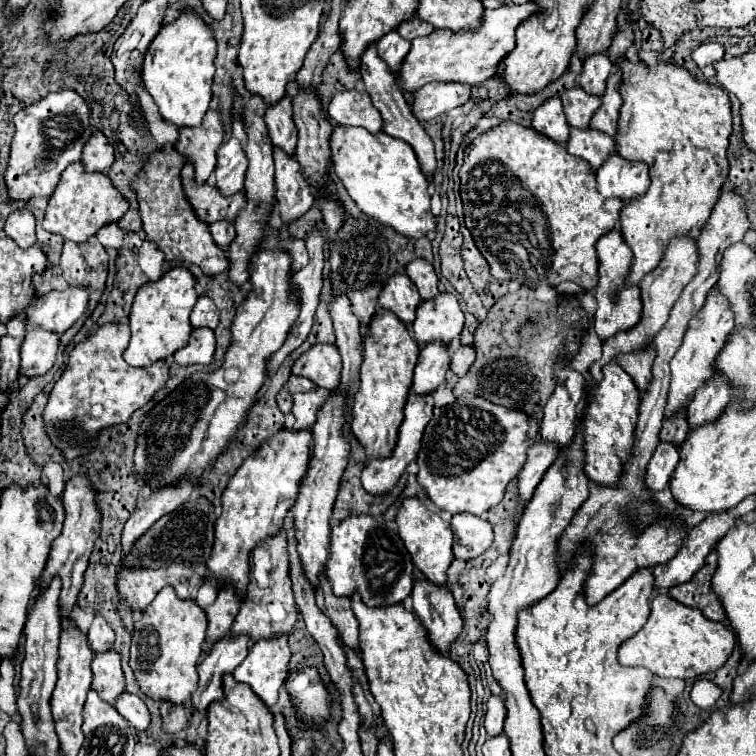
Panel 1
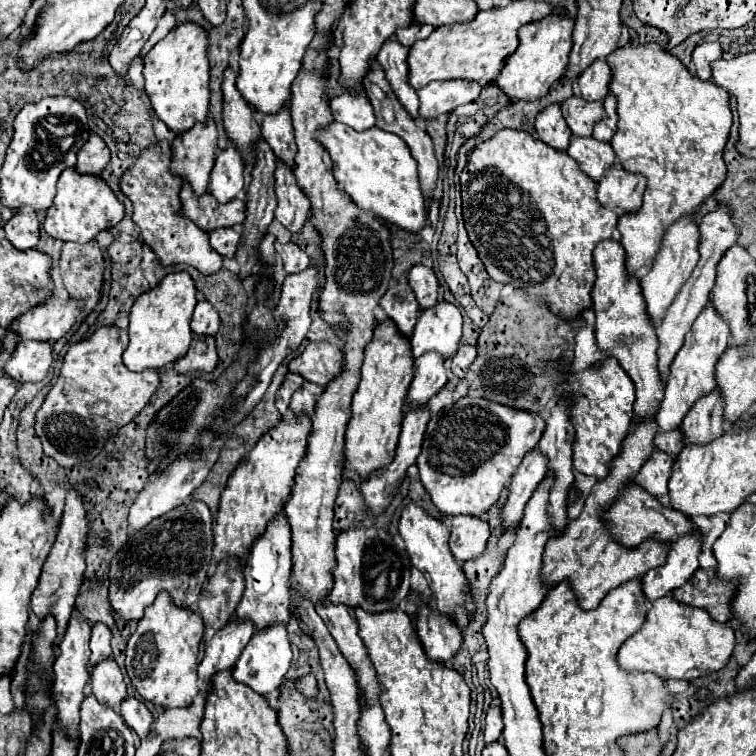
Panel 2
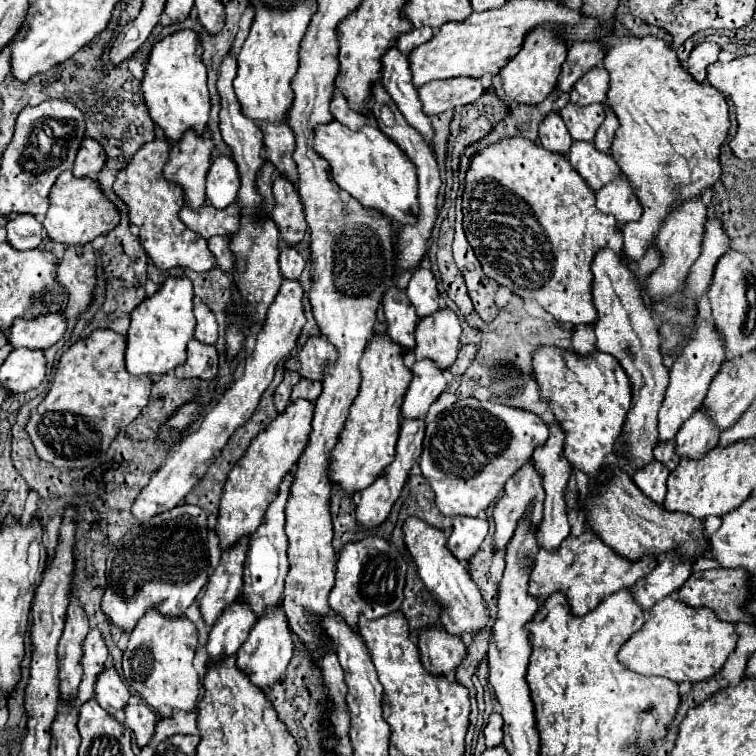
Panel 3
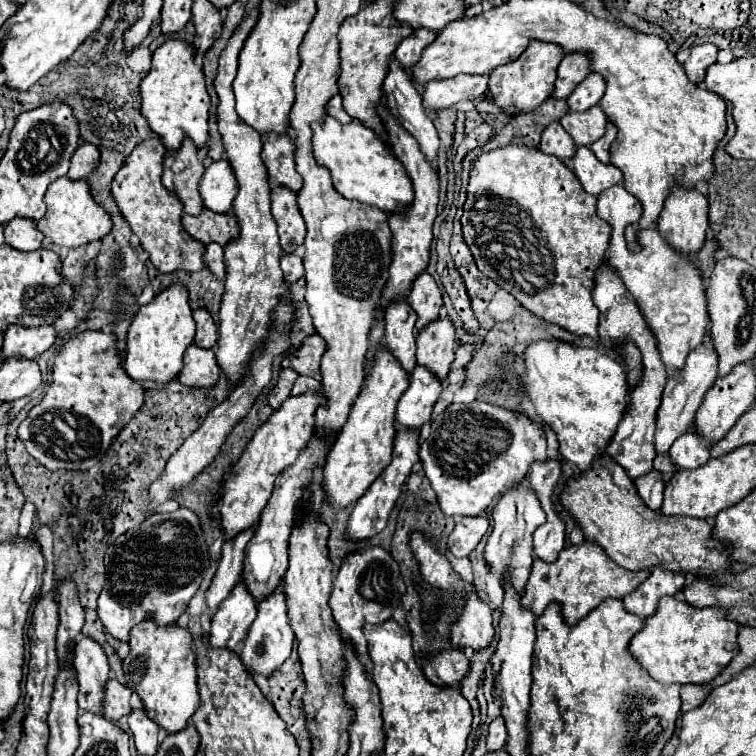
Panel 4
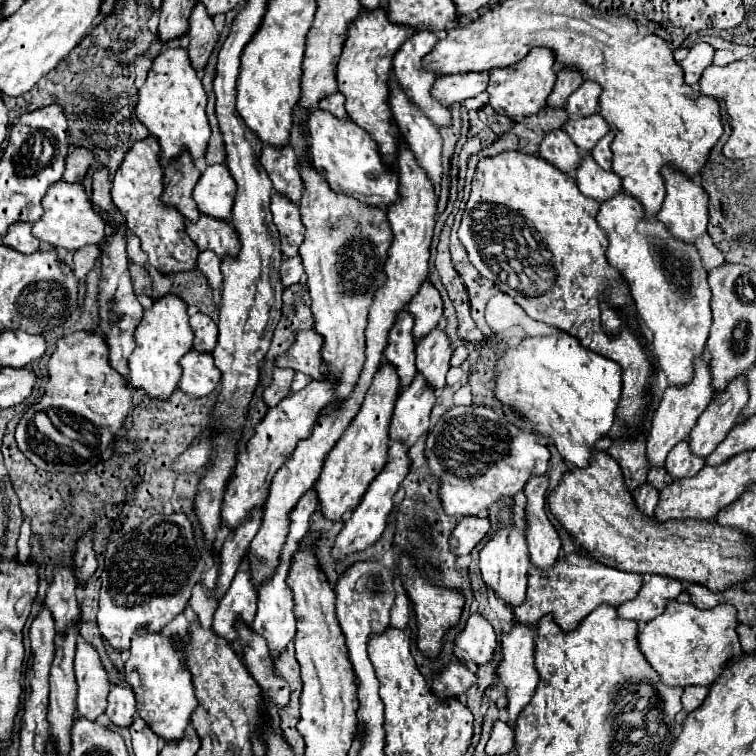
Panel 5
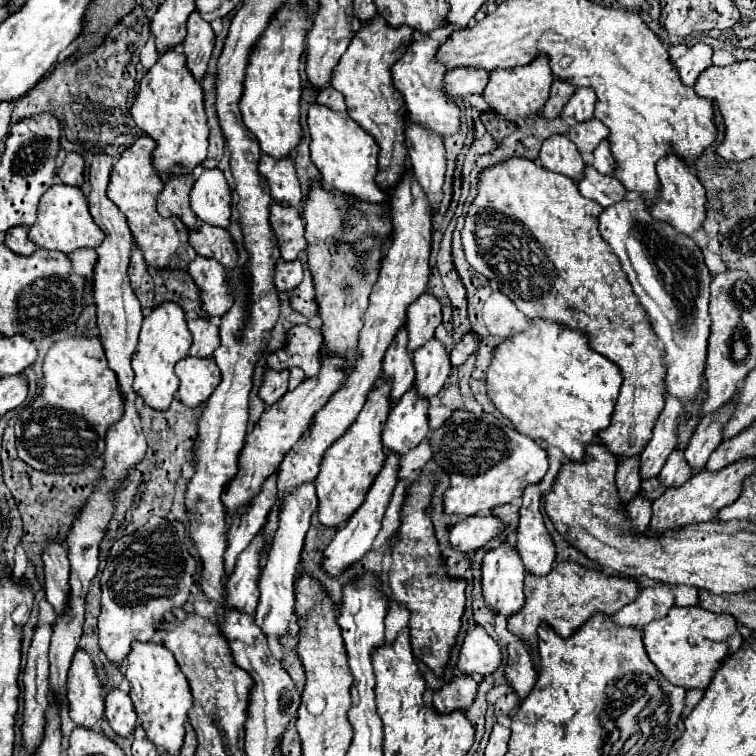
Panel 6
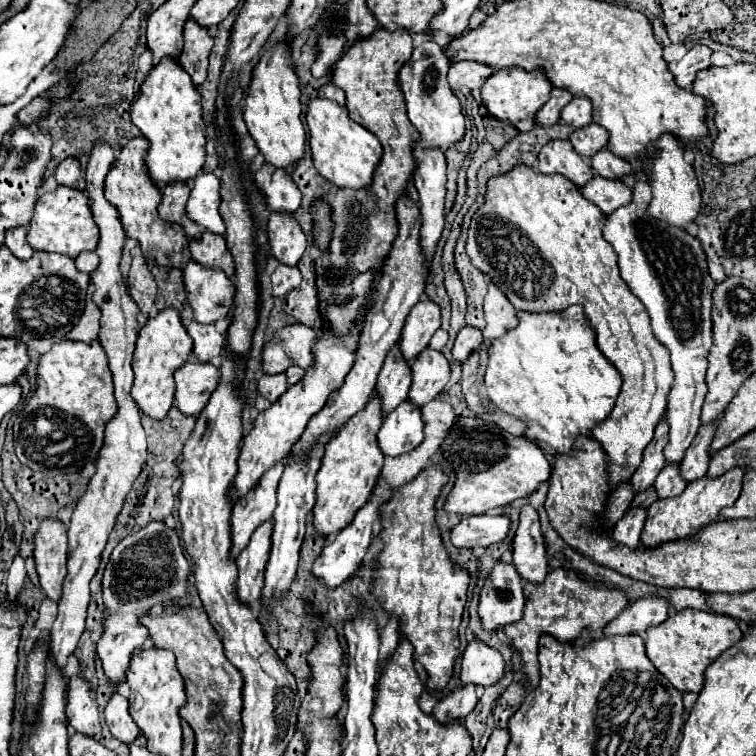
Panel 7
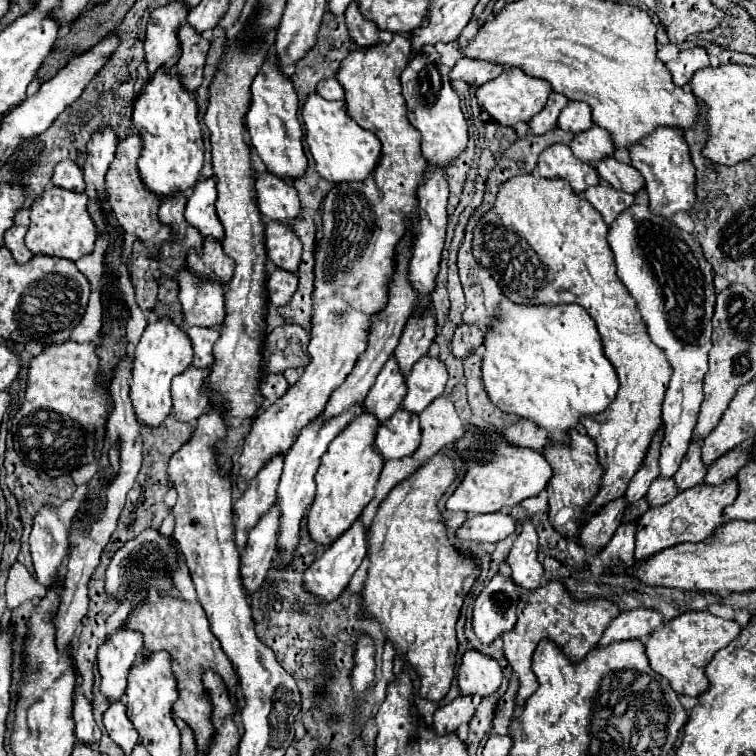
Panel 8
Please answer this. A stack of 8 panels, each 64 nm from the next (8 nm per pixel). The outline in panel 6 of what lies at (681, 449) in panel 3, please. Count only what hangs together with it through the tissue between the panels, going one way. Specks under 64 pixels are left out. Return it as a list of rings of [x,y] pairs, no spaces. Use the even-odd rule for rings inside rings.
[[[672,452],[664,464],[664,468],[658,474],[658,480],[664,488],[676,488],[682,486],[684,482],[688,482],[692,476],[690,468],[686,466],[684,460],[684,452]]]

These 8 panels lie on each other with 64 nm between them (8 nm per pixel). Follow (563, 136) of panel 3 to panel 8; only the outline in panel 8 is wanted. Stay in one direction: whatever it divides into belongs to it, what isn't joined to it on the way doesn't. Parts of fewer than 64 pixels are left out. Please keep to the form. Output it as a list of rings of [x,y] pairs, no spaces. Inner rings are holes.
[[[554,144],[542,152],[538,158],[538,174],[542,178],[562,178],[570,182],[576,194],[582,194],[590,186],[602,182],[596,168],[590,164],[582,164],[570,150],[570,146]]]

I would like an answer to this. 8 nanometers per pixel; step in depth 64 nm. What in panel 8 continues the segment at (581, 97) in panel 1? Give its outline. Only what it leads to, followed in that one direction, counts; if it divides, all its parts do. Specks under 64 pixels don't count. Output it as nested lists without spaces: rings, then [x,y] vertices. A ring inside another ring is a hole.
[[[592,126],[590,130],[578,134],[572,140],[570,148],[578,160],[592,164],[592,166],[596,166],[596,162],[612,156],[616,150],[616,146],[610,138],[610,132],[600,126]]]

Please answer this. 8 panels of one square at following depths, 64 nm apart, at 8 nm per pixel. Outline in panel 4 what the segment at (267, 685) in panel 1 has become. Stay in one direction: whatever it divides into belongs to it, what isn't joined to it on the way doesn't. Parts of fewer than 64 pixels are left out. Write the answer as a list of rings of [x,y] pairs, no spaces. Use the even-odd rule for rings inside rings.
[[[280,580],[278,588],[258,604],[258,616],[256,616],[254,624],[250,626],[250,630],[248,630],[248,636],[246,636],[244,650],[242,650],[240,658],[242,658],[242,662],[248,670],[252,668],[256,674],[262,674],[262,676],[268,678],[290,656],[292,644],[294,644],[294,630],[292,630],[290,620],[288,620],[286,594],[284,594],[282,580]],[[258,644],[264,646],[262,654],[258,654]]]

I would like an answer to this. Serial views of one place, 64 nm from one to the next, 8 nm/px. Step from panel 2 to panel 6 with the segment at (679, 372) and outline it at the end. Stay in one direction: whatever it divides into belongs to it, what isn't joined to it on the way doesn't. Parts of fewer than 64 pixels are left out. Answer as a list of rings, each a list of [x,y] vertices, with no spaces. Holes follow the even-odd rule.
[[[666,394],[666,406],[654,426],[654,436],[646,444],[640,456],[640,478],[642,480],[658,476],[666,458],[674,450],[674,420],[678,418],[678,414],[682,414],[682,404],[678,404],[678,400]]]

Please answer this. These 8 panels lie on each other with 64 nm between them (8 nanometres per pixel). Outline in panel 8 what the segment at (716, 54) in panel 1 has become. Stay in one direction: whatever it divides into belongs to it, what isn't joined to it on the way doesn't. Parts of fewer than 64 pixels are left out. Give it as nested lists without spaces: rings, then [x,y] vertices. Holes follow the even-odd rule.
[[[690,48],[690,50],[680,52],[680,56],[668,62],[666,68],[670,70],[672,82],[676,86],[686,86],[688,80],[694,76],[694,72],[700,68],[706,68],[708,64],[710,62],[708,62],[708,54],[704,48]]]

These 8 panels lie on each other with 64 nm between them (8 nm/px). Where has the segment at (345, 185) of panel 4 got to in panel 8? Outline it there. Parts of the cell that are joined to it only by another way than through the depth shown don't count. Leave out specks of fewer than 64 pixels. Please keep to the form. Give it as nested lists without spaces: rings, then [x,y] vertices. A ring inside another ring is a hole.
[[[336,78],[320,80],[318,82],[318,94],[306,96],[302,104],[302,122],[304,122],[304,134],[308,150],[316,162],[316,172],[330,180],[330,182],[352,182],[352,180],[364,180],[376,166],[380,158],[380,140],[360,128],[346,112],[344,100],[344,88]]]

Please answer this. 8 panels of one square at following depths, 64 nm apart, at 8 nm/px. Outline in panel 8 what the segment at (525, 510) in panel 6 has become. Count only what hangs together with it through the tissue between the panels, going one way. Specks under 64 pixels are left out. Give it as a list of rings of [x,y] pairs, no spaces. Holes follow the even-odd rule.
[[[530,520],[522,522],[522,532],[514,540],[514,546],[506,558],[512,568],[512,582],[526,590],[536,590],[542,580],[542,566],[536,558],[538,536],[534,532],[534,524]]]

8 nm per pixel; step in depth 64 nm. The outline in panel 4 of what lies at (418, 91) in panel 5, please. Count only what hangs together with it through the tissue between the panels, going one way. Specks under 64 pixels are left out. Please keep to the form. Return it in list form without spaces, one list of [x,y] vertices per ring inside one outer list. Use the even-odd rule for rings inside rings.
[[[426,28],[414,30],[412,36],[408,36],[408,38],[404,38],[404,40],[400,42],[400,46],[398,46],[396,52],[394,52],[394,58],[402,64],[404,70],[410,72],[410,68],[418,62],[422,50],[424,50],[428,44],[432,44],[434,40],[436,40],[436,32],[426,30]]]

